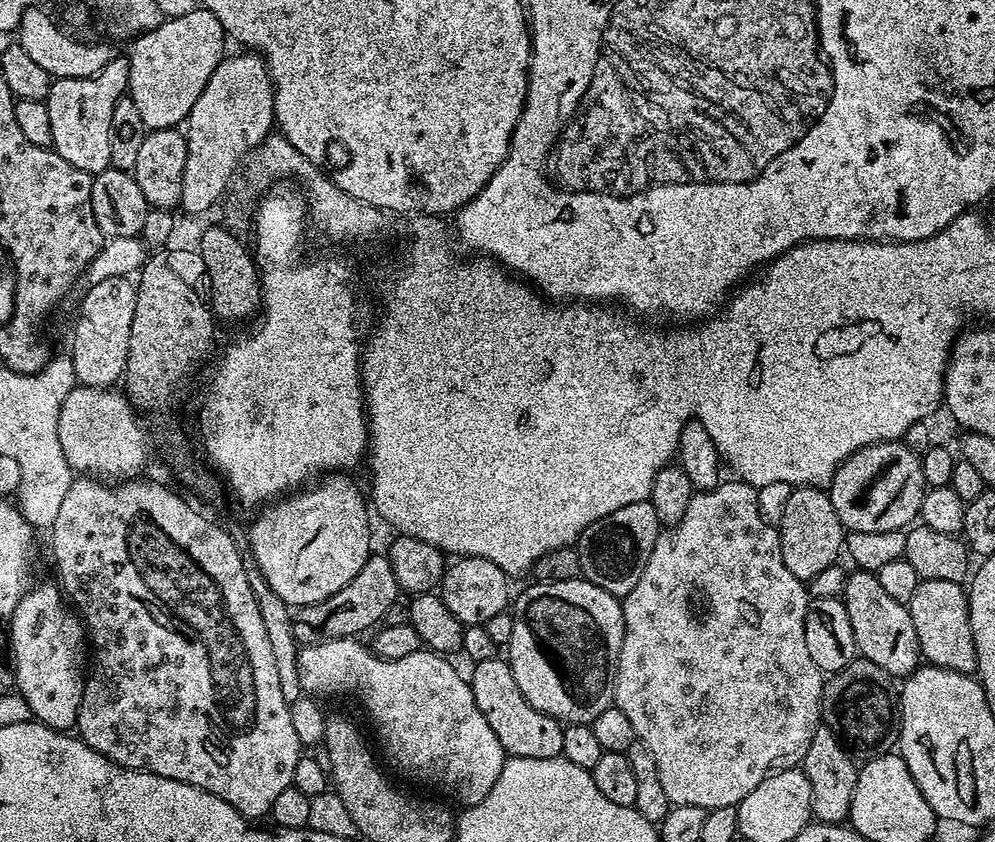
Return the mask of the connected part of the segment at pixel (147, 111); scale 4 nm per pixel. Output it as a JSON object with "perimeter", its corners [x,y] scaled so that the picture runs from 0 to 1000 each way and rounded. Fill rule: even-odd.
{"perimeter":[[[194,7],[182,19],[162,23],[158,33],[142,38],[132,52],[133,58],[127,62],[131,78],[128,113],[139,126],[139,135],[149,154],[177,152],[180,143],[182,146],[183,131],[193,127],[211,88],[227,65],[223,26],[211,12],[200,7]]]}

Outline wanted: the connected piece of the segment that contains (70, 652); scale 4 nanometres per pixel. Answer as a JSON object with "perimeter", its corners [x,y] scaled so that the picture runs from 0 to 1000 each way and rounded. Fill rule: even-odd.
{"perimeter":[[[55,692],[53,694],[44,694],[41,698],[29,697],[11,729],[12,779],[10,778],[10,787],[16,800],[15,821],[19,822],[26,838],[30,838],[33,852],[48,865],[68,867],[75,861],[84,823],[86,747],[79,730],[66,716],[61,700]]]}

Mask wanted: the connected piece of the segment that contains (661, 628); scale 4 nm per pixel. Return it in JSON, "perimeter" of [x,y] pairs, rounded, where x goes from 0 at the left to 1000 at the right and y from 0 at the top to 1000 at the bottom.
{"perimeter":[[[725,572],[723,577],[714,581],[713,584],[699,584],[693,591],[693,601],[689,601],[689,610],[685,610],[685,620],[664,631],[662,639],[657,644],[657,653],[653,653],[653,667],[649,667],[649,677],[645,677],[645,686],[641,686],[641,696],[637,696],[637,701],[633,701],[633,705],[626,709],[625,713],[627,757],[619,787],[619,800],[615,809],[617,840],[625,843],[625,848],[629,848],[629,853],[633,853],[633,862],[637,862],[640,880],[648,884],[653,891],[653,895],[657,895],[657,910],[661,910],[661,924],[665,924],[665,938],[669,938],[669,948],[672,956],[675,957],[684,955],[685,957],[706,957],[710,961],[740,960],[746,952],[746,948],[750,948],[750,943],[754,943],[754,938],[758,938],[758,933],[762,933],[762,929],[769,926],[775,917],[785,912],[801,911],[808,901],[810,886],[814,886],[814,876],[818,876],[820,866],[825,863],[826,860],[825,836],[830,803],[818,786],[818,781],[814,781],[814,771],[810,768],[810,724],[814,709],[809,690],[798,686],[798,682],[794,682],[794,676],[790,673],[790,667],[786,667],[786,648],[784,647],[784,633],[781,624],[779,621],[771,622],[768,619],[767,610],[764,609],[765,586],[747,572],[735,574]]]}

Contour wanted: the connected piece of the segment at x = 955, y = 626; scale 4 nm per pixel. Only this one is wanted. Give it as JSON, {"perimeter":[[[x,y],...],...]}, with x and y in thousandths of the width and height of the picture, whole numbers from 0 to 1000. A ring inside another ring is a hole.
{"perimeter":[[[926,689],[919,705],[913,711],[913,728],[923,753],[925,778],[934,790],[960,798],[981,798],[983,777],[973,728],[973,703],[969,694]]]}

